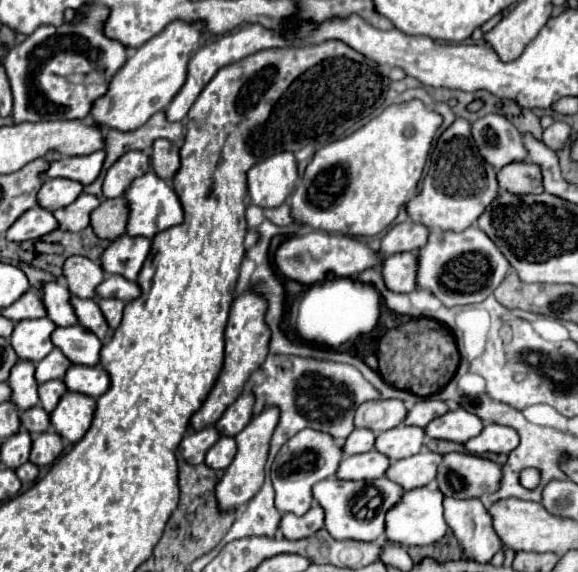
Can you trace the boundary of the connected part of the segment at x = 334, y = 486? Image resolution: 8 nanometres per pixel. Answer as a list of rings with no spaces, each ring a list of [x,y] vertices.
[[[329,477],[313,487],[313,495],[325,511],[325,529],[333,539],[375,541],[385,533],[385,513],[401,501],[403,487],[387,477],[373,479],[373,481],[341,481]]]

